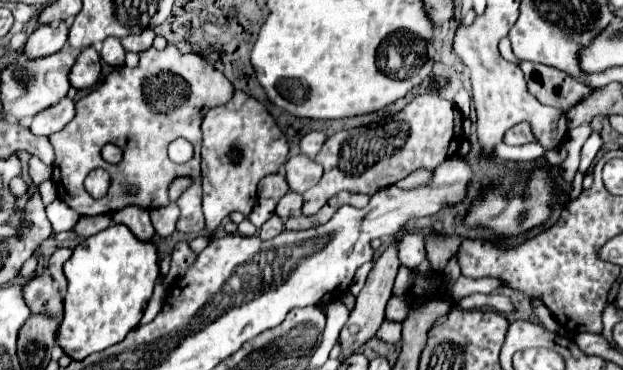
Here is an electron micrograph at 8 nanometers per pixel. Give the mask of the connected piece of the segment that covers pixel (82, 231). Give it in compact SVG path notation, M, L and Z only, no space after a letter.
M108 214L82 216L82 218L78 220L78 224L74 226L74 230L76 230L76 234L78 234L80 238L90 238L90 236L98 234L100 230L106 230L110 224L112 224L112 220L110 220Z

